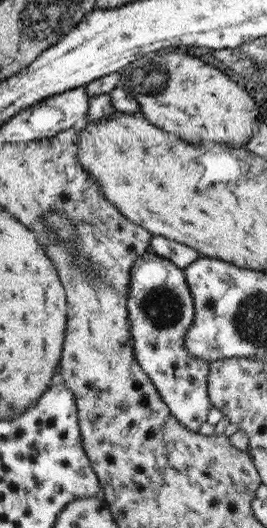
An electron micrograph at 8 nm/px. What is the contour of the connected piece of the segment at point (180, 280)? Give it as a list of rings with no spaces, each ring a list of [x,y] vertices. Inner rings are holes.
[[[150,251],[137,257],[130,270],[127,292],[127,319],[129,319],[135,361],[143,373],[151,379],[161,401],[169,412],[189,431],[197,432],[199,425],[205,422],[211,408],[206,394],[206,376],[208,364],[203,360],[191,357],[184,352],[182,339],[190,328],[194,308],[191,295],[185,282],[183,269],[175,266],[170,260],[152,254]]]

